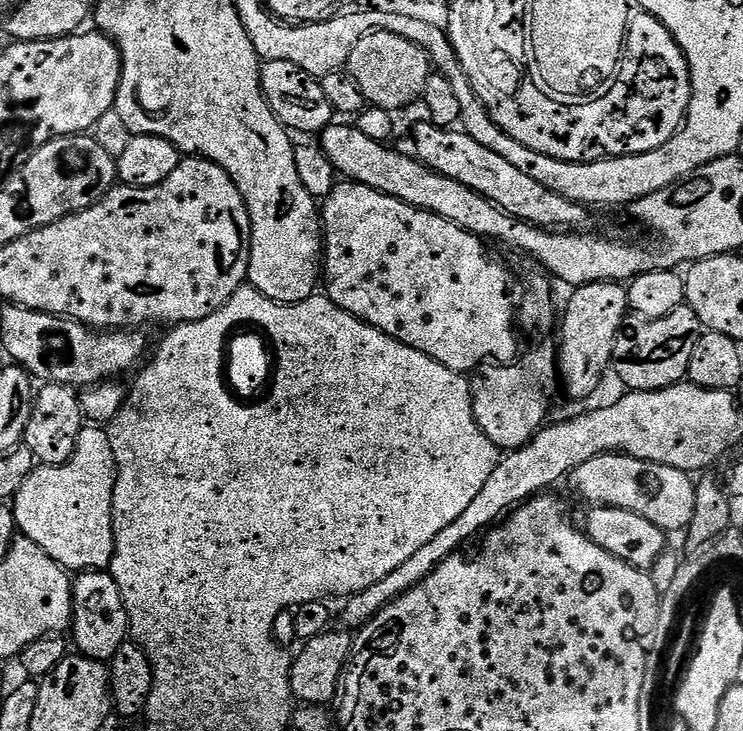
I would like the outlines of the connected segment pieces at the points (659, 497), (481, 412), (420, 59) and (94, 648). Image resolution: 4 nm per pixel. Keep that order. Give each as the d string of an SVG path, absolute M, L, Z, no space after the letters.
M624 453L598 455L584 462L572 472L571 484L589 505L628 509L670 534L687 529L697 502L696 482L689 473Z
M540 344L526 352L507 364L481 367L471 381L472 409L478 426L501 450L521 448L536 437L537 432L549 423L548 411L552 408L556 388L558 392L557 349Z
M378 30L368 32L353 45L346 70L358 82L369 105L391 112L418 102L432 73L431 60L423 47L401 35Z
M111 571L82 572L73 579L70 632L76 635L76 644L80 647L77 649L83 655L105 662L111 661L112 656L129 639L128 611Z

